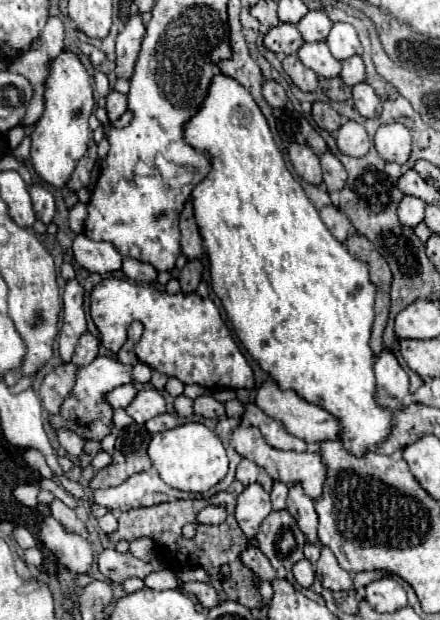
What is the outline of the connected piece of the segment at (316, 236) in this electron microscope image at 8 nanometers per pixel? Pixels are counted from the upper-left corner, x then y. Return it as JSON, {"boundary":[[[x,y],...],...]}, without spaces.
{"boundary":[[[216,75],[210,83],[210,91],[208,97],[202,105],[202,109],[186,123],[184,127],[184,139],[198,151],[210,151],[214,161],[212,161],[212,171],[204,177],[202,183],[198,183],[192,191],[192,201],[194,201],[194,215],[196,215],[196,223],[200,227],[202,239],[204,239],[204,247],[208,253],[208,261],[210,261],[210,275],[212,275],[212,289],[214,293],[220,297],[228,319],[232,321],[238,339],[242,341],[242,345],[248,349],[248,353],[260,363],[260,367],[278,383],[278,387],[282,387],[284,391],[296,391],[304,401],[314,403],[322,409],[326,409],[330,415],[334,415],[340,421],[340,443],[346,447],[346,451],[350,451],[352,455],[366,455],[368,451],[374,451],[378,445],[386,443],[386,439],[392,435],[394,431],[394,413],[386,407],[380,407],[374,399],[374,391],[376,391],[376,379],[374,379],[374,371],[372,371],[372,349],[370,349],[370,331],[372,331],[372,319],[374,319],[374,297],[376,297],[376,287],[374,283],[370,283],[370,271],[368,271],[368,263],[362,263],[362,259],[354,259],[354,255],[348,251],[348,247],[344,243],[340,243],[338,239],[334,239],[334,235],[328,231],[328,227],[322,223],[316,207],[312,205],[312,201],[306,197],[304,189],[300,187],[300,183],[290,175],[290,171],[284,165],[282,153],[278,151],[270,127],[264,119],[264,115],[260,113],[258,105],[254,103],[252,95],[238,85],[234,79],[226,77],[226,75]]]}

